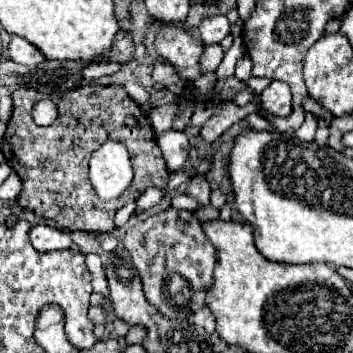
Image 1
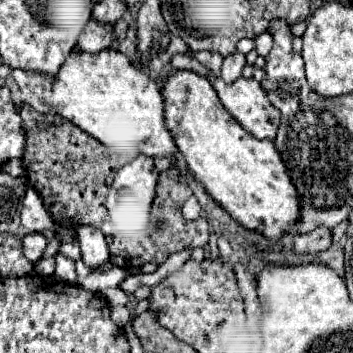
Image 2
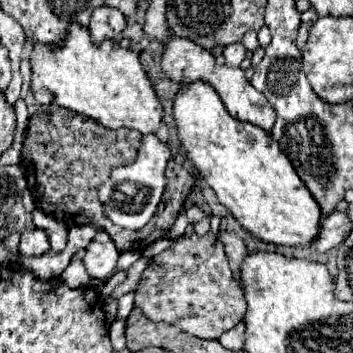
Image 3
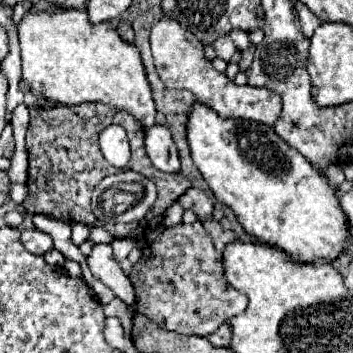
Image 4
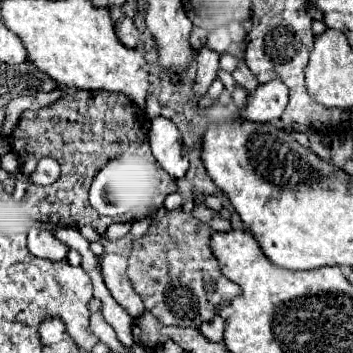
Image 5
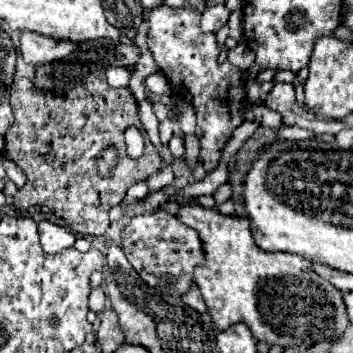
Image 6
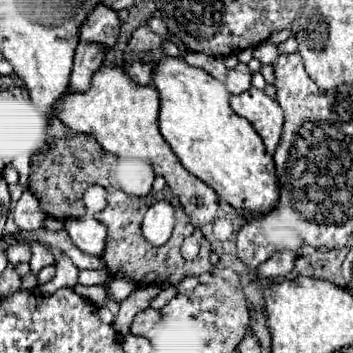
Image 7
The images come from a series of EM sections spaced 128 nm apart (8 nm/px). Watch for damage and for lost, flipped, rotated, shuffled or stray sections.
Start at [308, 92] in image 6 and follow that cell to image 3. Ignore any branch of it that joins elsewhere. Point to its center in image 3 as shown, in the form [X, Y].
[337, 60]

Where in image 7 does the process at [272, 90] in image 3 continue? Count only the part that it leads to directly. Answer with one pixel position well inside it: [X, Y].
[338, 166]

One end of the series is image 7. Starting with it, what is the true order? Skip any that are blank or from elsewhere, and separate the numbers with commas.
7, 2, 3, 4, 5, 1, 6

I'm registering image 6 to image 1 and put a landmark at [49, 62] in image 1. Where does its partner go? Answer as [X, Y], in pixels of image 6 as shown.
[48, 58]

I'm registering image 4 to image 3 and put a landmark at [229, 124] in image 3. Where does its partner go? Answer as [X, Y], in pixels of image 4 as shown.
[227, 126]

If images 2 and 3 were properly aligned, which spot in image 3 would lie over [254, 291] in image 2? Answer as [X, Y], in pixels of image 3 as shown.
[255, 288]

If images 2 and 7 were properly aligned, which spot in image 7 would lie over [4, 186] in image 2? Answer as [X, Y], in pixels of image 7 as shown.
[1, 186]

